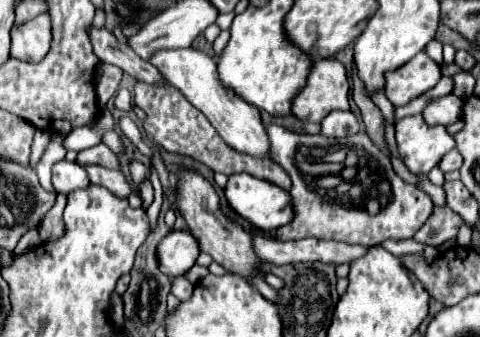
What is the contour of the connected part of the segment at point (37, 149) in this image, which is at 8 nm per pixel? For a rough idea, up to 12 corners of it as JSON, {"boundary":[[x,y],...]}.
{"boundary":[[36,129],[30,165],[35,168],[48,144],[48,132]]}

